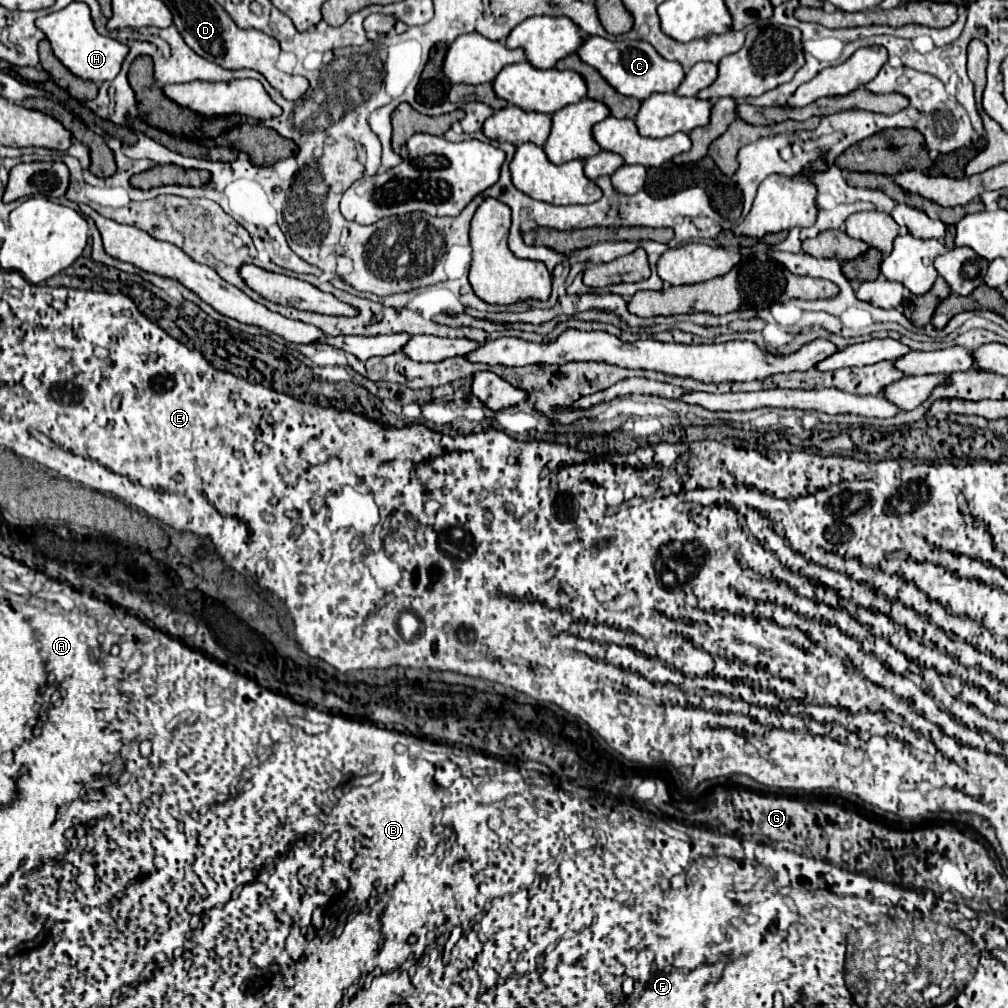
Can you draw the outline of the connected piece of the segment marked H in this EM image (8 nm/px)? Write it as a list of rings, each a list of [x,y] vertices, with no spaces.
[[[70,3],[68,7],[60,9],[60,11],[38,17],[36,27],[46,35],[46,39],[52,45],[54,55],[62,61],[62,65],[66,69],[70,69],[70,73],[74,73],[80,79],[92,81],[96,85],[100,85],[104,81],[112,81],[120,73],[122,61],[128,55],[128,47],[124,43],[96,33],[96,29],[92,25],[90,9],[86,3]]]

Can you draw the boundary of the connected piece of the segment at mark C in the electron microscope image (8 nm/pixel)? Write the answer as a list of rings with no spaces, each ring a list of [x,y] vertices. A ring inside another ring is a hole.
[[[584,37],[584,43],[580,49],[576,49],[576,55],[586,65],[594,67],[618,93],[626,97],[646,99],[652,93],[672,93],[684,79],[684,71],[680,63],[666,61],[656,53],[656,49],[646,41],[608,41],[602,37]]]

